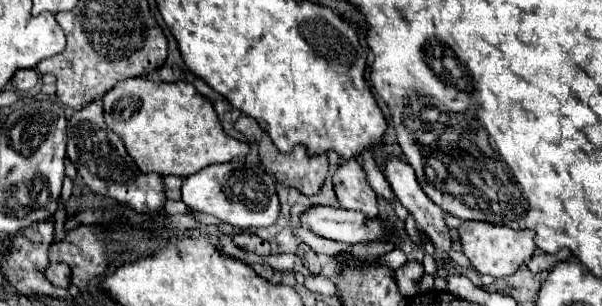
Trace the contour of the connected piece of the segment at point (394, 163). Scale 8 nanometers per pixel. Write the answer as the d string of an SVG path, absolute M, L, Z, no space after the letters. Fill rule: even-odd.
M389 158L385 166L385 178L389 180L399 202L409 214L413 214L417 226L427 234L431 244L439 252L449 254L453 248L451 234L443 218L445 210L441 210L441 206L433 206L433 202L423 194L413 168L403 158Z

